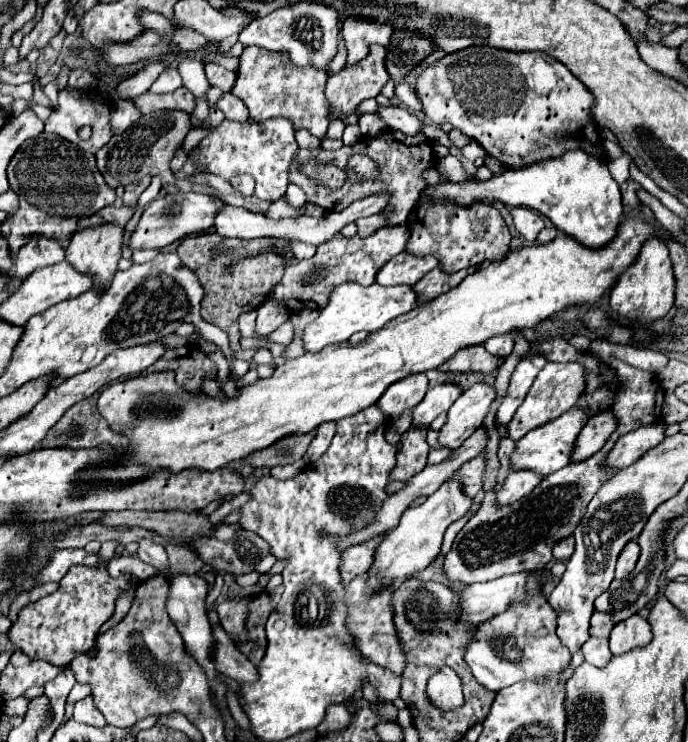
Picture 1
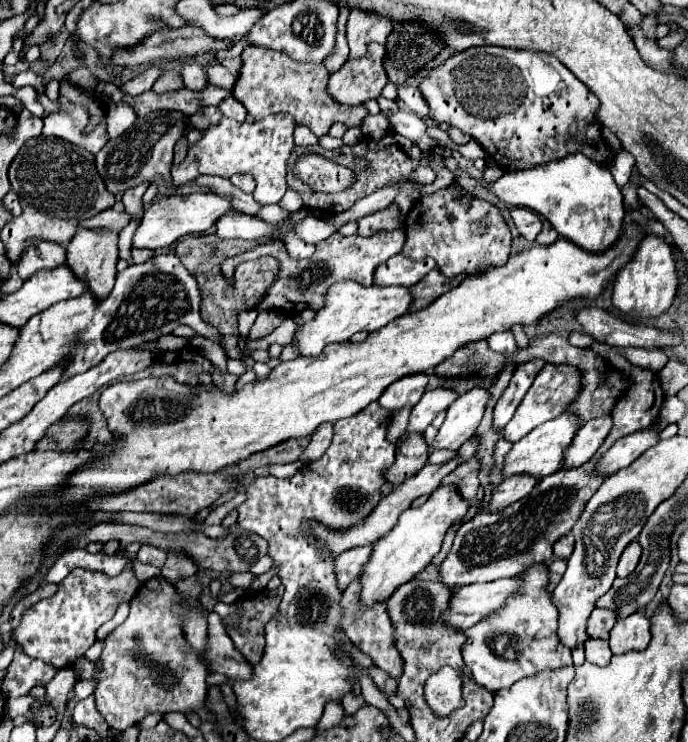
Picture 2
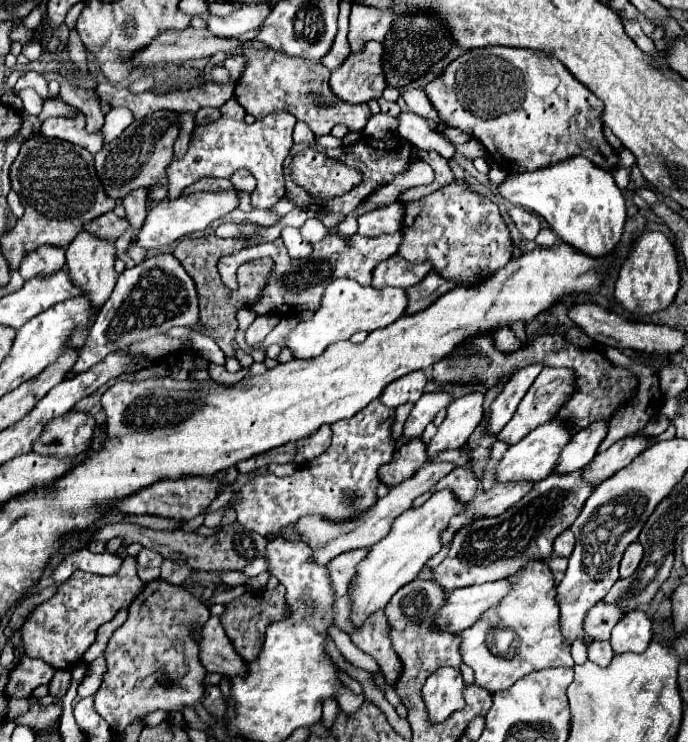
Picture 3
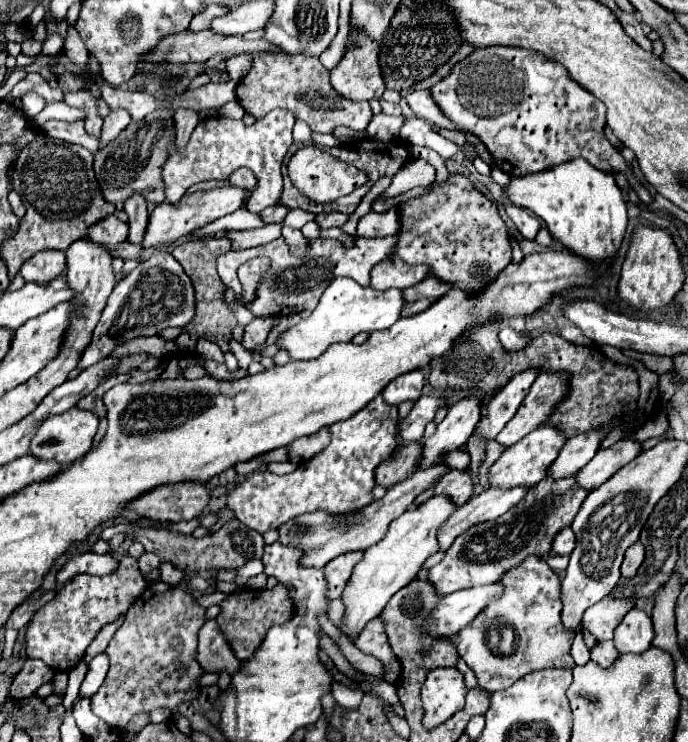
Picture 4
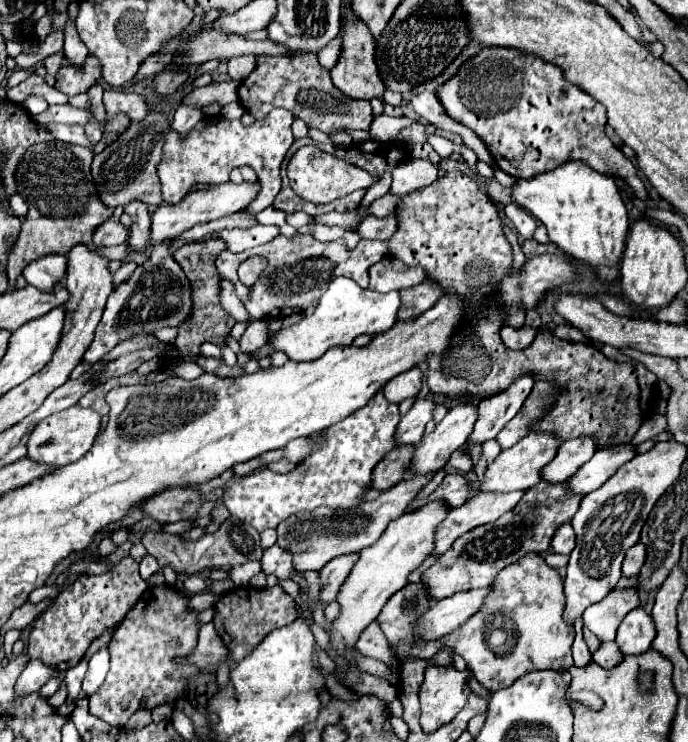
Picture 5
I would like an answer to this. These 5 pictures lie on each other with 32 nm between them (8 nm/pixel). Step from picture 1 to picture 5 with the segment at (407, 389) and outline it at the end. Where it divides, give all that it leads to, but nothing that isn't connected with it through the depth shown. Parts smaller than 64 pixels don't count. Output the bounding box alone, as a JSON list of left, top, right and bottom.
[384,368,424,404]

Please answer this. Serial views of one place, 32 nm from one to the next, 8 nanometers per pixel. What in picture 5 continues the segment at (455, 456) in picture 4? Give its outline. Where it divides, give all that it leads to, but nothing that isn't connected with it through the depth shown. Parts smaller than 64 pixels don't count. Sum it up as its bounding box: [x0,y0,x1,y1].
[448,450,472,472]

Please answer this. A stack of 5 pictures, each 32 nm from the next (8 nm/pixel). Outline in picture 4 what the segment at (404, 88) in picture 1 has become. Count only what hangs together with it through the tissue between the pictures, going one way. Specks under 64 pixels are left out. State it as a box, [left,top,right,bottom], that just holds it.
[406,88,460,130]

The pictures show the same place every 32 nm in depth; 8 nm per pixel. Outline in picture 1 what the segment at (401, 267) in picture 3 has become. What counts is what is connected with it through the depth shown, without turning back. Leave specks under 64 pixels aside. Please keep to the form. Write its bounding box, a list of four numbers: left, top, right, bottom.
[376,252,438,286]

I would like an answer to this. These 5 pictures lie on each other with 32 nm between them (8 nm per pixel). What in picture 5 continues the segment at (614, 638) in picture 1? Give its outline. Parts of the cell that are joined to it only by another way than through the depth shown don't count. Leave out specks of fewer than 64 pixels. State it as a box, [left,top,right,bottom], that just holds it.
[616,608,656,654]

